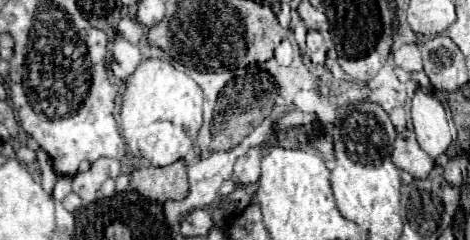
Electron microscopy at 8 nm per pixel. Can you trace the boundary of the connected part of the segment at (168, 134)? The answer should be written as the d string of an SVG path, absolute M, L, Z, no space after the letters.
M108 47L105 62L109 77L117 87L117 97L113 105L115 127L119 127L126 147L125 155L117 159L121 163L121 175L115 179L116 191L123 192L134 190L130 184L130 174L133 171L153 165L171 165L177 159L183 159L193 149L197 131L203 121L203 91L189 75L177 71L169 61L163 59L145 59L127 79L125 89L125 83L117 79L111 71L112 50Z

